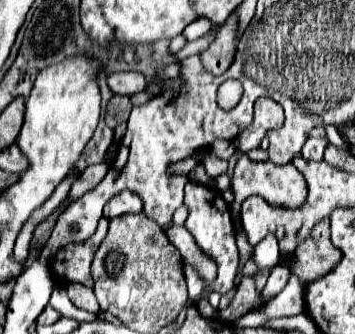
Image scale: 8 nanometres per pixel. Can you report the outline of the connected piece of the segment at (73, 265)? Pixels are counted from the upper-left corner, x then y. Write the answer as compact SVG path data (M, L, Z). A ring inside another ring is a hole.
M100 218L98 230L94 232L92 238L72 244L72 246L66 246L64 250L60 250L56 254L54 262L50 262L52 272L58 278L64 278L66 282L82 282L92 288L90 264L92 264L92 258L100 246L100 242L106 236L106 230L108 230L108 222L106 222L106 218Z

